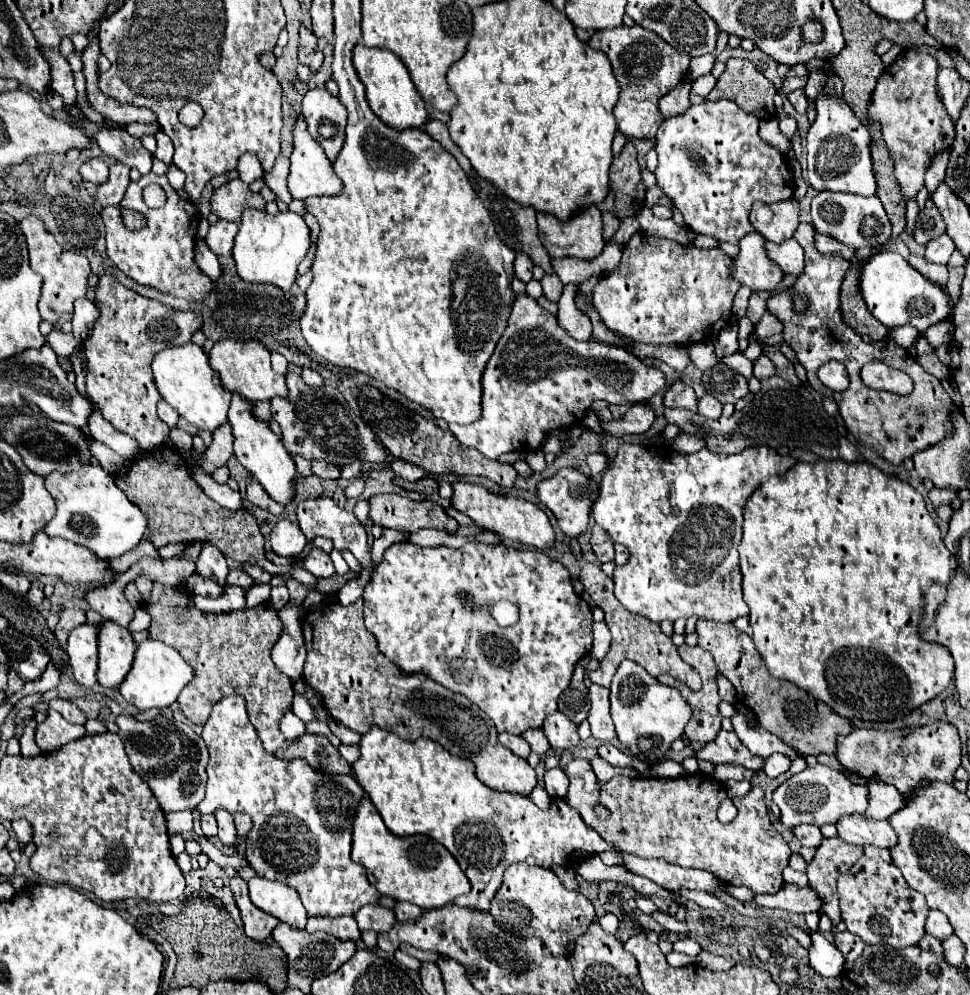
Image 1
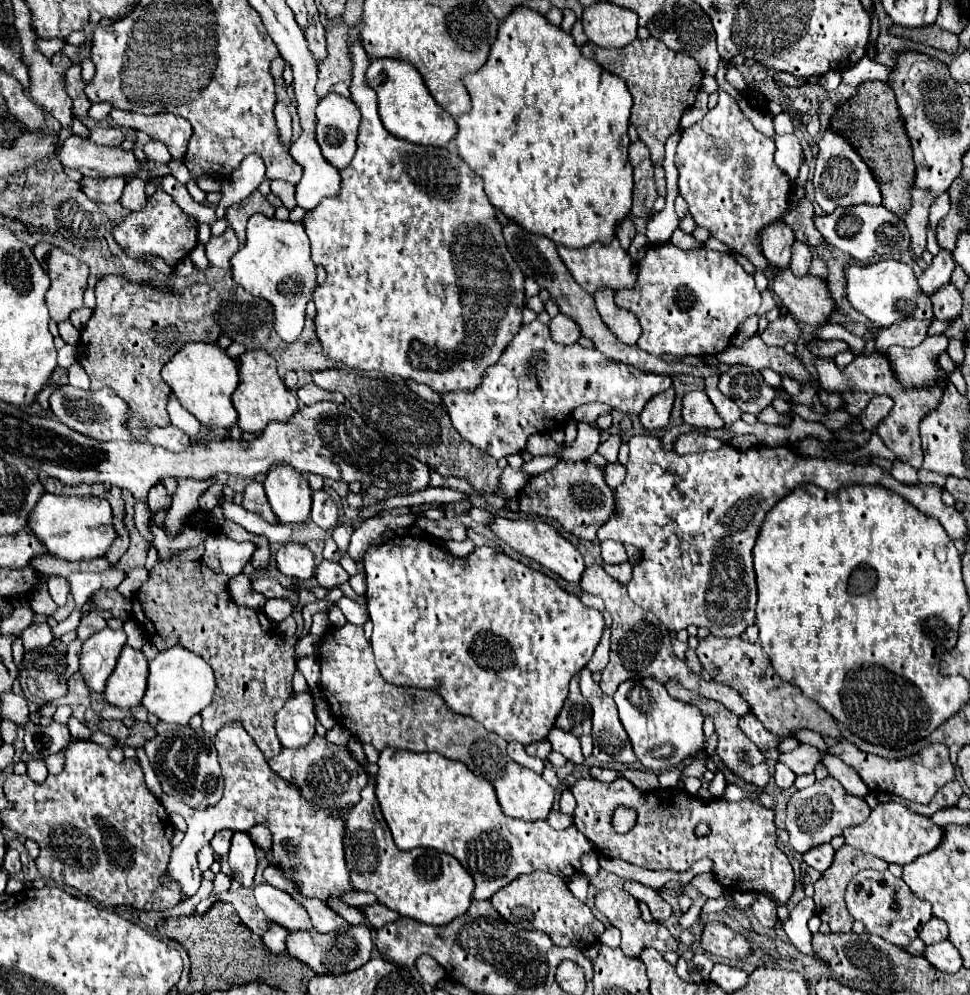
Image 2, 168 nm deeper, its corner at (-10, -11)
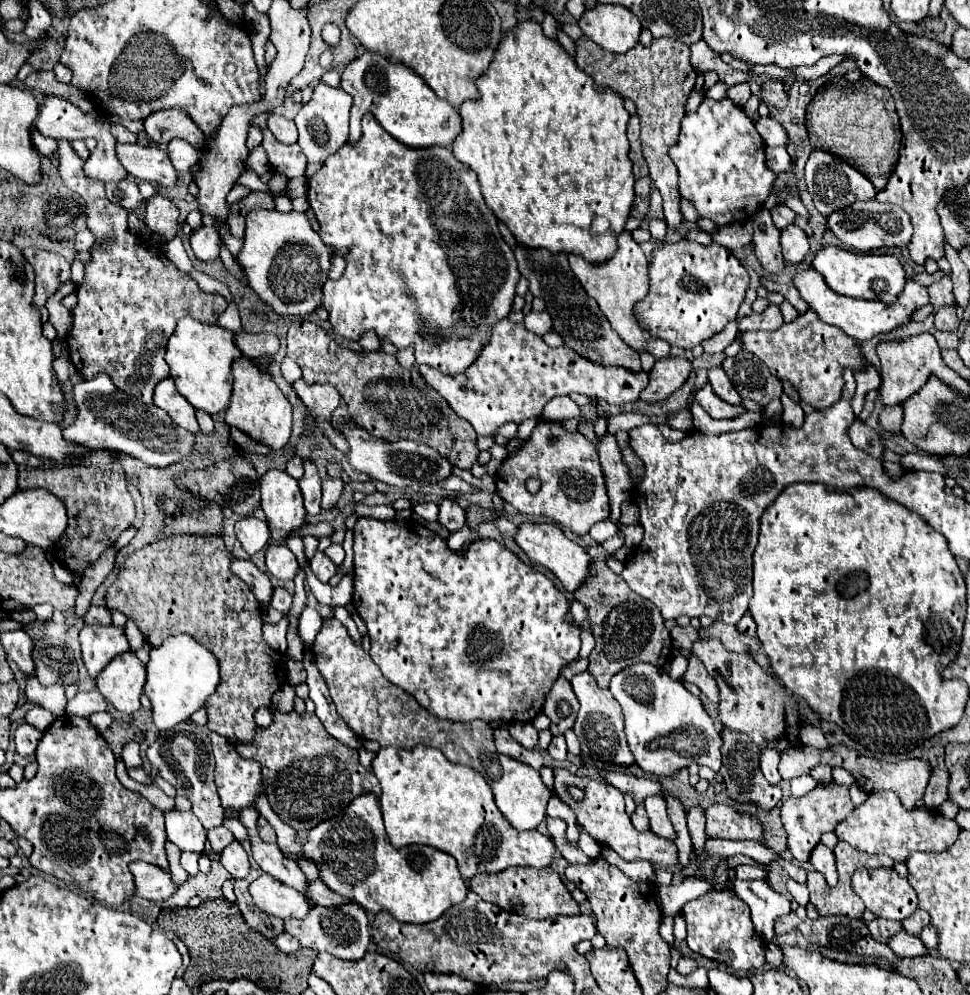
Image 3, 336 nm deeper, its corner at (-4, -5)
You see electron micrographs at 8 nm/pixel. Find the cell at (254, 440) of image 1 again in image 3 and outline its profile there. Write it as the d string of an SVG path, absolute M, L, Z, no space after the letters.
M271 468L261 476L261 508L277 544L289 536L289 530L305 522L307 512L301 496L297 480L287 472Z

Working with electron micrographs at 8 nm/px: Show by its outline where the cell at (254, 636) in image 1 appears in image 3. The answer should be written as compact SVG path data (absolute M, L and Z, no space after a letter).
M167 536L159 542L147 544L139 552L131 554L119 578L107 588L107 608L121 610L131 618L139 630L145 634L151 646L161 646L169 634L189 634L199 644L207 646L219 660L221 680L217 692L207 700L207 728L247 744L255 738L255 710L271 704L271 696L283 686L285 680L285 656L279 650L273 650L261 636L261 606L255 602L255 596L247 584L229 570L231 556L225 550L225 544L219 536Z

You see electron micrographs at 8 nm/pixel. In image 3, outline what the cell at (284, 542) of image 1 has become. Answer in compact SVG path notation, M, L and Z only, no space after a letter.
M269 544L265 550L265 562L267 562L267 570L279 580L293 580L297 576L299 570L297 558L285 544L283 546Z

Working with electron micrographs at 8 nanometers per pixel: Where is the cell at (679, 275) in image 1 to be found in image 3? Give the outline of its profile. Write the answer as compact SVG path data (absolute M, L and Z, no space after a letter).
M681 240L677 244L659 242L653 250L653 258L649 262L649 292L635 306L635 318L641 330L647 330L651 336L665 340L671 346L679 346L683 350L691 350L703 340L721 332L727 322L737 316L739 306L745 302L745 292L749 288L749 274L739 258L733 256L731 250L711 242L709 246Z

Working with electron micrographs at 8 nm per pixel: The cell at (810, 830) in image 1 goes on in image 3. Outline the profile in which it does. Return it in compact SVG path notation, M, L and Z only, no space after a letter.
M819 842L819 844L815 846L815 850L811 852L809 862L813 864L815 870L819 870L819 872L825 876L825 880L827 880L831 886L835 886L835 882L837 882L837 872L835 872L835 856L833 856L833 850L831 850L831 848L827 848L825 844Z

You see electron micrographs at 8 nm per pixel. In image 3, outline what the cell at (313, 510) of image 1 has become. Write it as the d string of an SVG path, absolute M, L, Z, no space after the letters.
M305 460L305 474L299 480L299 488L303 492L307 514L309 516L319 514L321 512L321 478L309 460Z

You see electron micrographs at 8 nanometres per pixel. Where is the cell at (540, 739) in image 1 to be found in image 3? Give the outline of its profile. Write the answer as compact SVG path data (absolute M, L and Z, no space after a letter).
M515 722L509 726L511 736L525 748L537 748L537 740L539 740L539 732L533 728L531 722Z

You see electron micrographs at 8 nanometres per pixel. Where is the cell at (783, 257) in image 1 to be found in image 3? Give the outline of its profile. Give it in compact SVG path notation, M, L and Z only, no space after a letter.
M795 224L787 226L781 232L781 246L783 246L783 258L793 266L801 264L805 260L805 256L809 254L807 234Z

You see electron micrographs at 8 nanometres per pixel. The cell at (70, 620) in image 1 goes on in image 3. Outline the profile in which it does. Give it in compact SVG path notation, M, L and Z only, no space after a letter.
M91 606L83 620L85 624L111 624L111 616L105 606Z

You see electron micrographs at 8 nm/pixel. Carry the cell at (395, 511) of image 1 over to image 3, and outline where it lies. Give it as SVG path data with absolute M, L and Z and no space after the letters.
M445 498L443 504L439 506L437 522L443 524L449 532L457 532L465 526L465 510L457 502L453 502L451 498Z

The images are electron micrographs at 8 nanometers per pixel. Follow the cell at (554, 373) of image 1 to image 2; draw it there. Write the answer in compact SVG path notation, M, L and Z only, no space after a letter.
M533 320L531 324L521 326L517 336L509 342L505 352L501 354L501 360L493 364L493 368L485 370L485 376L481 384L473 392L441 392L441 402L445 404L453 426L457 432L481 448L483 452L491 454L495 460L505 458L509 454L519 454L525 448L525 442L531 434L539 432L551 432L553 428L563 428L567 424L567 418L571 412L587 402L605 402L615 410L621 410L625 414L639 414L643 406L657 394L667 390L673 384L669 376L661 374L649 374L649 372L637 372L635 368L629 368L627 364L613 362L607 356L603 356L595 348L573 348L573 346L561 346L553 344L549 340L549 328L541 324L539 320Z

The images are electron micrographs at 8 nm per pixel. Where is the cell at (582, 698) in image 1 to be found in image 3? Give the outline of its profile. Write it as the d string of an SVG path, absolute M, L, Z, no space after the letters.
M559 676L543 706L543 714L549 716L551 720L549 730L553 734L563 734L565 730L571 730L577 718L577 712L579 712L579 702L575 698L571 682Z

